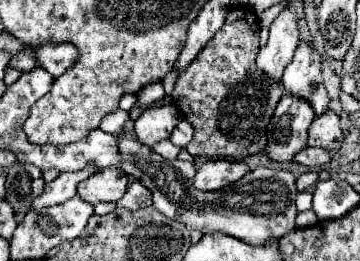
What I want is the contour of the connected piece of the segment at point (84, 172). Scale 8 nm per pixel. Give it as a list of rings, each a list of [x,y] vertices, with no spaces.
[[[86,163],[80,171],[74,173],[60,173],[52,183],[46,183],[44,193],[32,203],[32,209],[44,209],[72,199],[76,195],[76,185],[94,173],[98,173],[98,167],[94,163]]]

